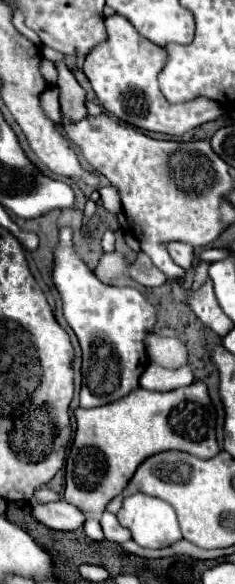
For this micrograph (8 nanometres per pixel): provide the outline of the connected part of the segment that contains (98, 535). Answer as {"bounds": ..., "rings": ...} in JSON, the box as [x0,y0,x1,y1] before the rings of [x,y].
{"bounds":[83,519,105,541],"rings":[[[87,519],[87,521],[85,521],[85,525],[83,525],[83,529],[85,529],[87,537],[91,537],[93,541],[103,541],[103,539],[105,539],[103,529],[101,529],[99,521],[95,521],[95,519]]]}

